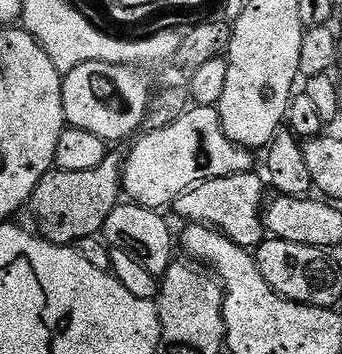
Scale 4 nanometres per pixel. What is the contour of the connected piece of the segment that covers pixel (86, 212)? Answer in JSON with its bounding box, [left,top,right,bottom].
[29,151,124,246]

